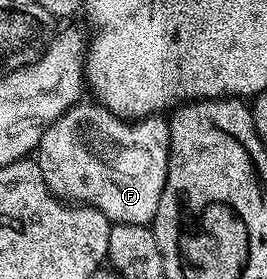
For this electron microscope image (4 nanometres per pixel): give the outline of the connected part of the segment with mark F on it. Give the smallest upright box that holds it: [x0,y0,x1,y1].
[35,103,169,225]

